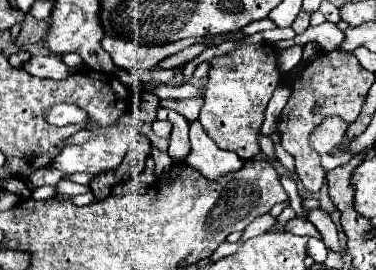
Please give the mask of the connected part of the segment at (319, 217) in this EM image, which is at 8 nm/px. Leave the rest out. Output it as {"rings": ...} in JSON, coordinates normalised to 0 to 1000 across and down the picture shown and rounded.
{"rings":[[[827,774],[816,811],[843,841],[843,856],[859,870],[859,900],[870,915],[880,915],[886,930],[907,930],[907,907],[902,907],[902,885],[896,885],[896,848],[891,848],[891,826],[880,819],[880,804],[854,781],[854,774]]]}

